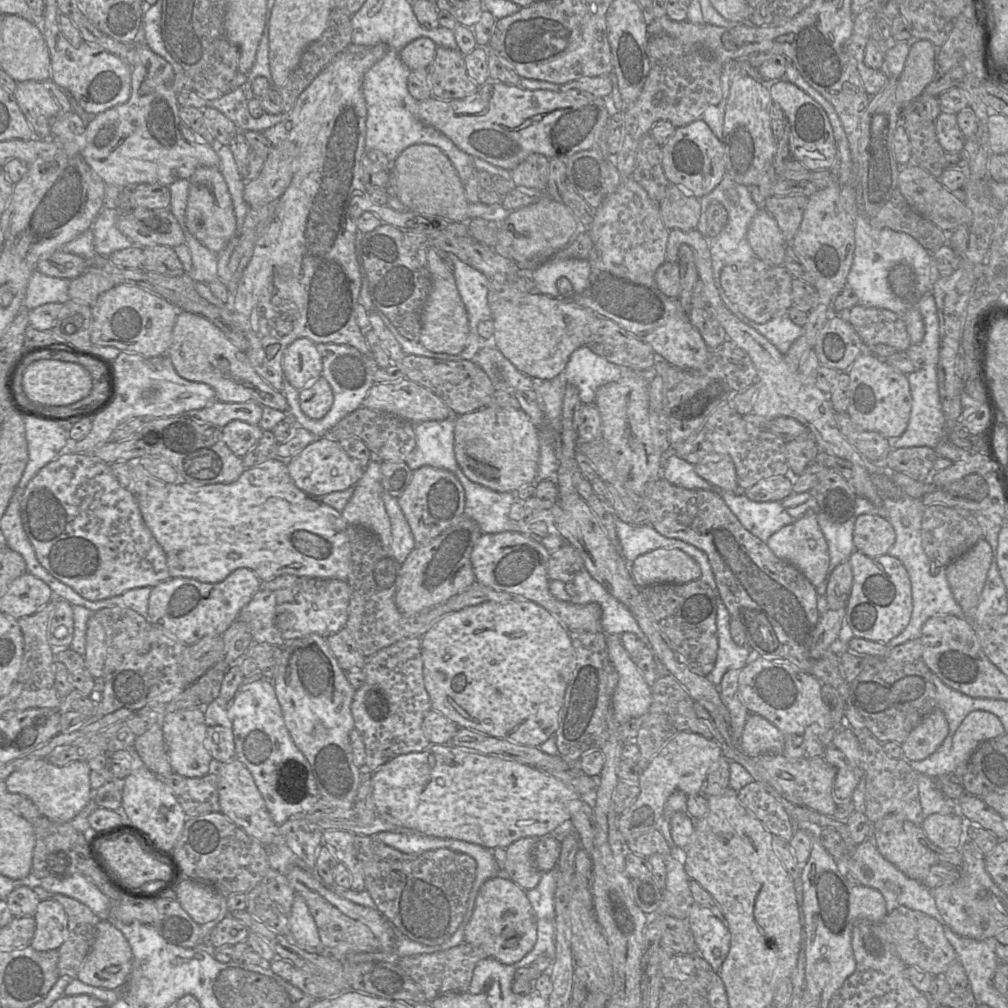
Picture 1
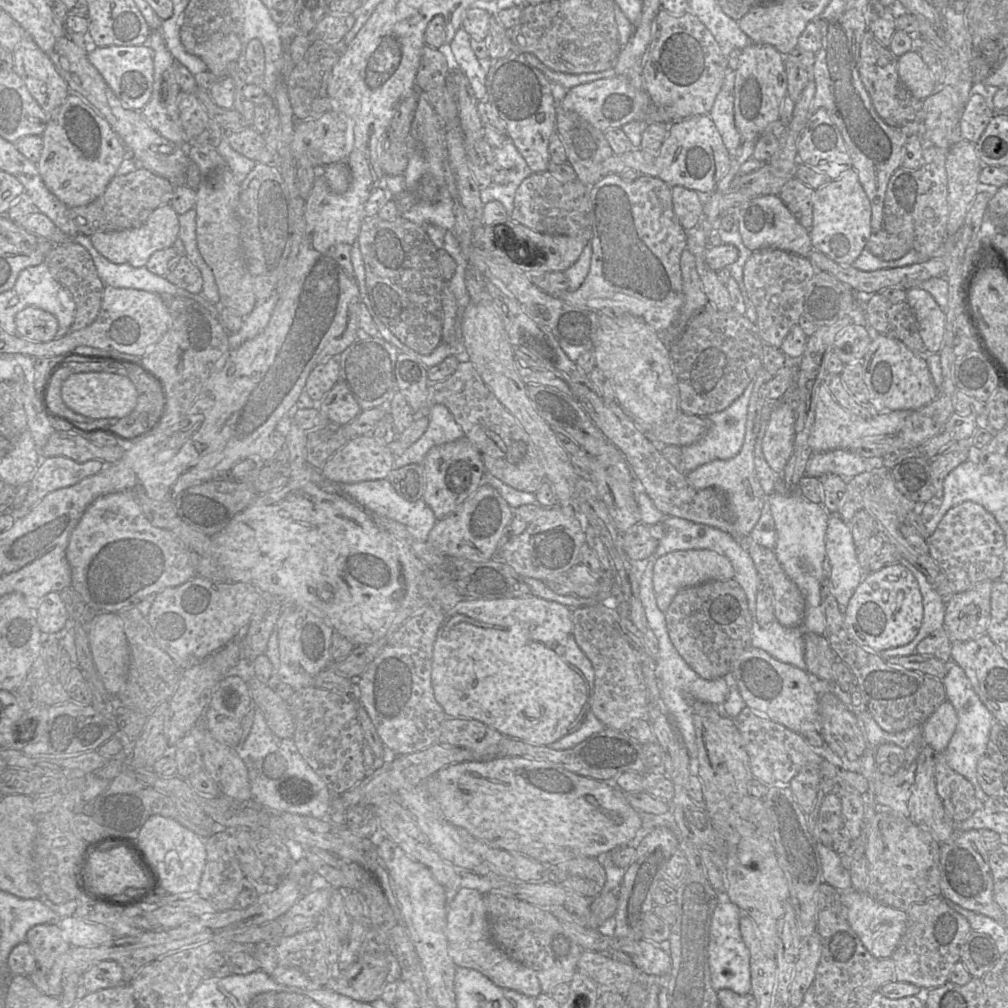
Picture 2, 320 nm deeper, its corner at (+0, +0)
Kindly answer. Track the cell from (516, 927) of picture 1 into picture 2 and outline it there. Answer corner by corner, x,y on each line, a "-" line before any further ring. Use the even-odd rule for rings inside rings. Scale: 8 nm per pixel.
460,889
455,893
450,893
446,936
449,954
457,967
475,969
495,985
529,997
536,998
543,993
536,972
512,959
494,942
484,894
475,889

